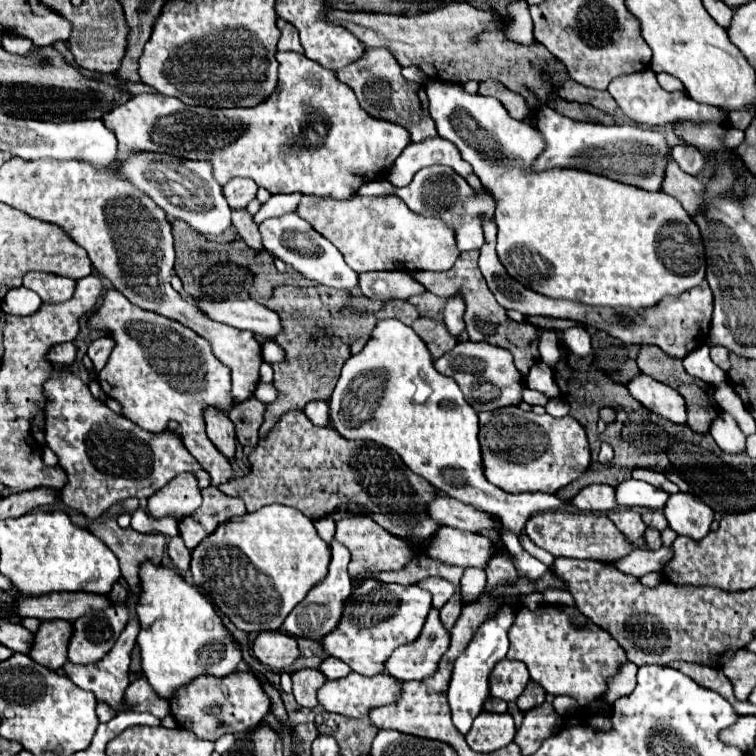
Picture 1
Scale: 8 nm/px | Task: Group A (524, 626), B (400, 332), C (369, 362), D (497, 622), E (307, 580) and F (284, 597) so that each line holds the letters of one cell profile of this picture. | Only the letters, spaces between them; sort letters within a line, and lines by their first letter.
A
B C
D
E F

